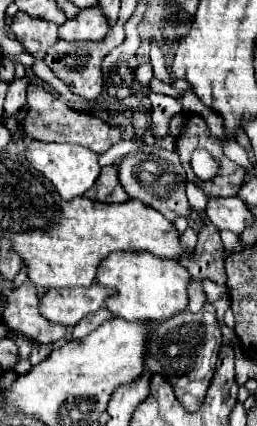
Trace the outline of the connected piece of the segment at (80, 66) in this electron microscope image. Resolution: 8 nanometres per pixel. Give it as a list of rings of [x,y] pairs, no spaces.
[[[115,26],[115,28],[107,34],[107,38],[101,40],[101,42],[75,42],[75,68],[67,66],[67,58],[65,58],[67,48],[65,48],[65,42],[57,42],[57,46],[53,48],[55,52],[53,52],[53,54],[47,54],[45,62],[47,62],[47,66],[55,72],[55,76],[61,78],[61,80],[71,88],[73,94],[79,94],[79,96],[83,96],[85,100],[97,100],[97,98],[101,96],[101,92],[103,92],[103,86],[105,86],[105,76],[103,76],[103,70],[101,70],[101,62],[103,62],[103,58],[105,58],[115,46],[119,46],[123,40],[125,40],[125,30],[123,30],[123,26]]]

